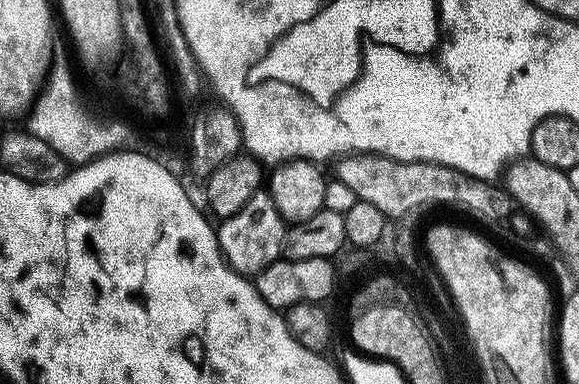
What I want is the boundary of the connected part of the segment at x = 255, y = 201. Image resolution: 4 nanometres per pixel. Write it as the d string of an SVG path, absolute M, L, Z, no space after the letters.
M261 188L251 197L249 204L241 208L241 212L218 223L217 233L227 265L232 266L238 274L254 276L269 264L279 261L283 252L283 237L287 235L287 226L270 193Z

